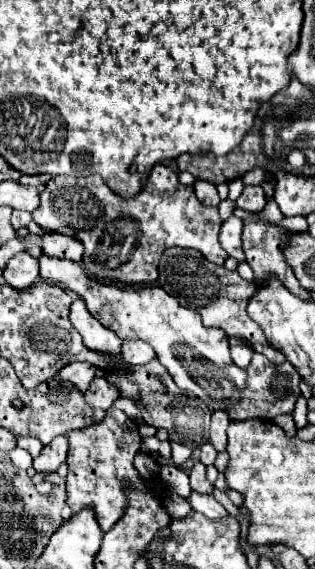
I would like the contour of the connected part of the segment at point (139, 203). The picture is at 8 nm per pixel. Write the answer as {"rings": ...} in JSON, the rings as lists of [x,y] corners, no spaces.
{"rings":[[[155,164],[151,174],[147,176],[147,182],[139,196],[133,198],[119,198],[99,176],[67,176],[67,198],[65,198],[65,182],[53,182],[53,186],[41,194],[41,208],[35,210],[33,220],[49,230],[59,232],[77,238],[85,246],[83,266],[85,270],[95,276],[97,280],[109,280],[109,282],[121,282],[121,284],[151,284],[157,280],[157,264],[165,248],[169,246],[183,246],[183,248],[195,248],[203,252],[207,260],[213,264],[223,264],[227,260],[227,252],[219,244],[219,230],[221,230],[221,216],[215,206],[199,204],[193,186],[183,186],[179,182],[179,174],[167,168],[165,164]]]}

